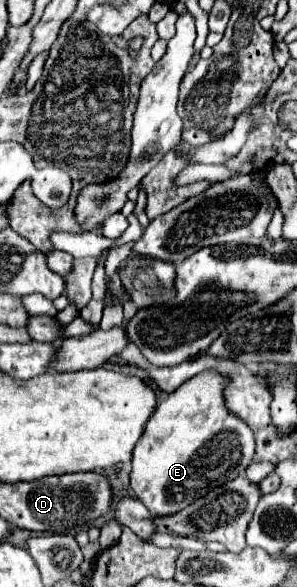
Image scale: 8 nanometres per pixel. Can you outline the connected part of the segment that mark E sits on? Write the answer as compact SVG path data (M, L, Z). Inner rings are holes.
M205 370L185 384L181 384L175 392L171 392L163 402L157 404L153 416L145 424L145 432L133 450L133 468L131 468L131 490L135 498L147 506L151 518L171 516L179 510L187 508L209 490L219 488L221 484L237 478L245 472L255 454L253 432L237 416L229 416L225 412L225 400L221 390L225 388L225 378L215 370Z

